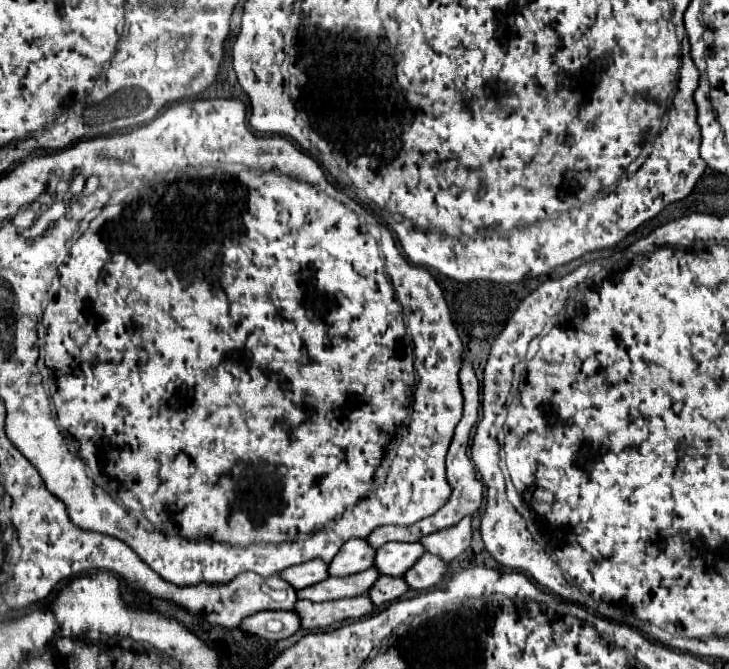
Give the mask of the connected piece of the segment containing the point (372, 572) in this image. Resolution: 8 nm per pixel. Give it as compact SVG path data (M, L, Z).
M372 567L350 577L328 577L318 585L296 591L296 597L308 601L332 601L332 599L358 597L364 595L374 585L376 579L378 579L378 571Z

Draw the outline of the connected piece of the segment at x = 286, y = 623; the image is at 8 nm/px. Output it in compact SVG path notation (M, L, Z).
M260 611L244 619L240 629L268 641L280 641L288 639L300 629L300 617L294 611Z

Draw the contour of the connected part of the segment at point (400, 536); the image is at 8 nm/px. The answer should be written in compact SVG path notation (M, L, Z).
M464 361L462 363L462 369L460 369L460 385L462 385L462 393L464 393L464 415L462 415L462 419L460 419L460 423L456 425L456 431L454 431L454 439L452 439L452 445L450 445L450 449L448 449L448 457L446 457L446 479L448 479L448 485L452 487L452 495L450 495L450 499L446 501L446 505L438 511L438 513L434 513L434 515L430 515L430 517L426 517L426 519L422 519L422 521L418 521L418 523L414 523L414 525L408 525L408 527L398 527L398 525L384 525L384 527L380 527L380 529L374 529L372 531L372 537L366 537L368 539L368 545L372 545L374 549L376 547L382 547L384 543L388 543L388 541L420 541L424 535L430 535L430 533L436 533L436 531L440 531L440 529L446 529L446 527L452 527L452 525L456 525L460 519L464 519L464 517L468 517L468 515L474 515L478 509L480 509L480 503L482 503L482 494L483 494L483 484L477 478L476 471L472 463L470 463L470 459L468 459L468 439L470 439L470 431L472 431L472 427L476 425L476 421L478 421L478 409L480 409L480 395L478 395L478 379L476 379L476 373L474 373L474 367L472 367L472 363L468 363L468 361Z

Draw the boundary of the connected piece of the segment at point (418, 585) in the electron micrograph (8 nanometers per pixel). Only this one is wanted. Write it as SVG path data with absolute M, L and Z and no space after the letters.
M426 553L408 569L408 573L404 573L404 581L408 583L408 589L426 591L442 579L446 567L448 567L446 561Z

